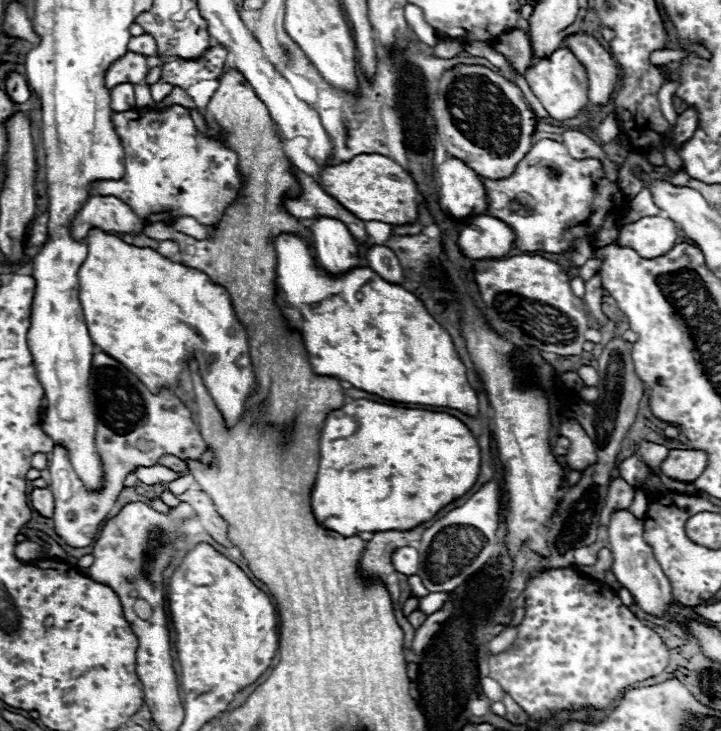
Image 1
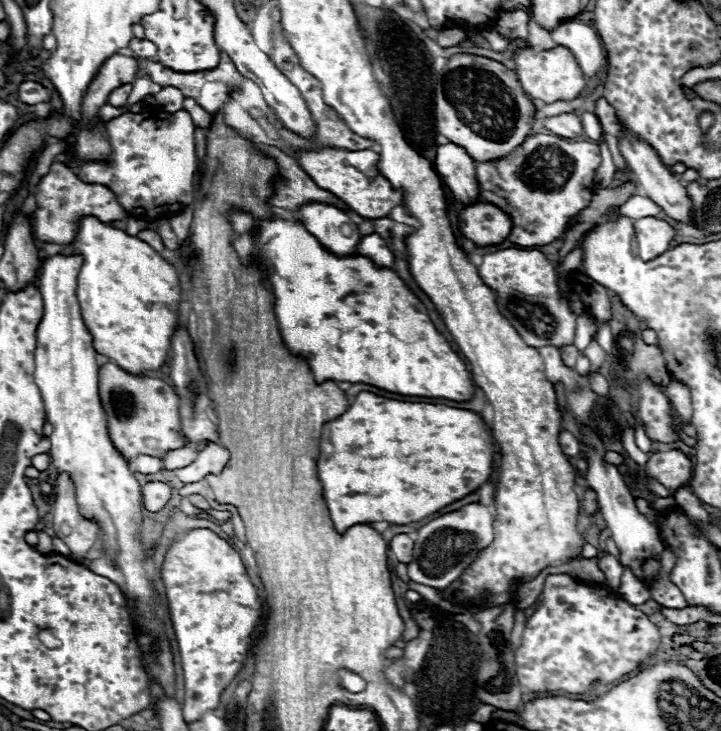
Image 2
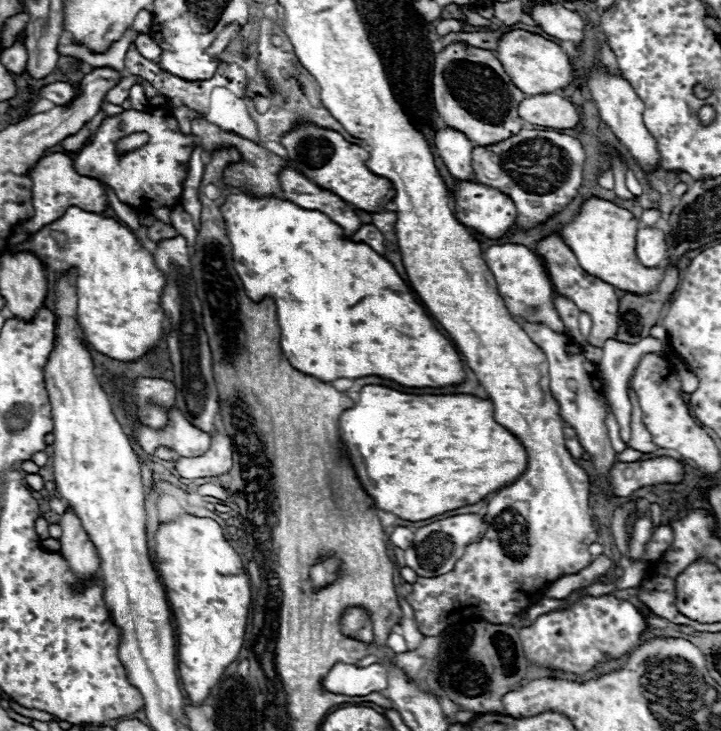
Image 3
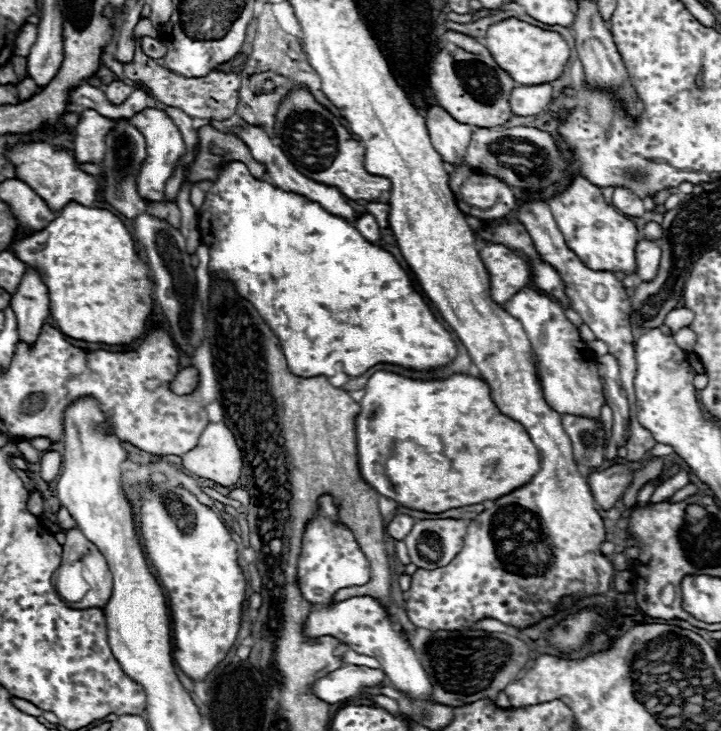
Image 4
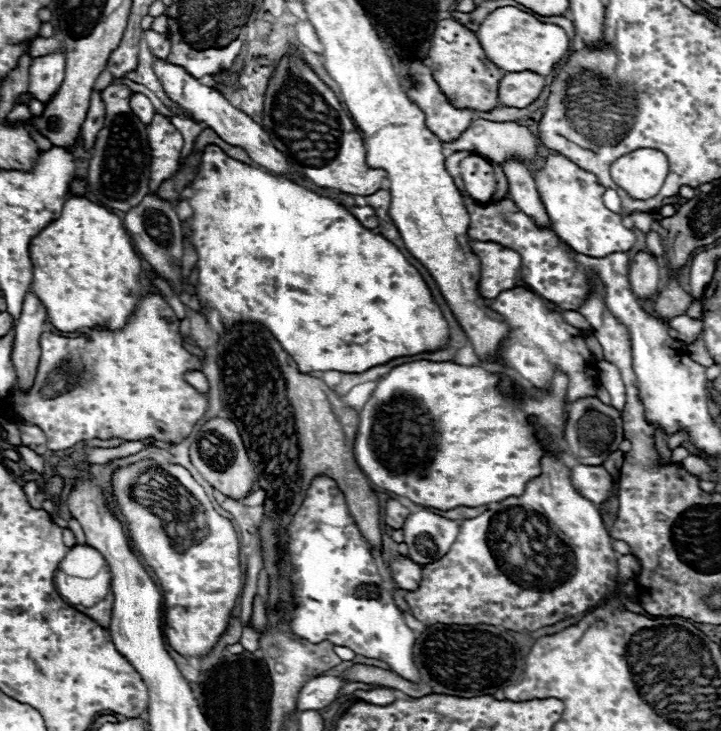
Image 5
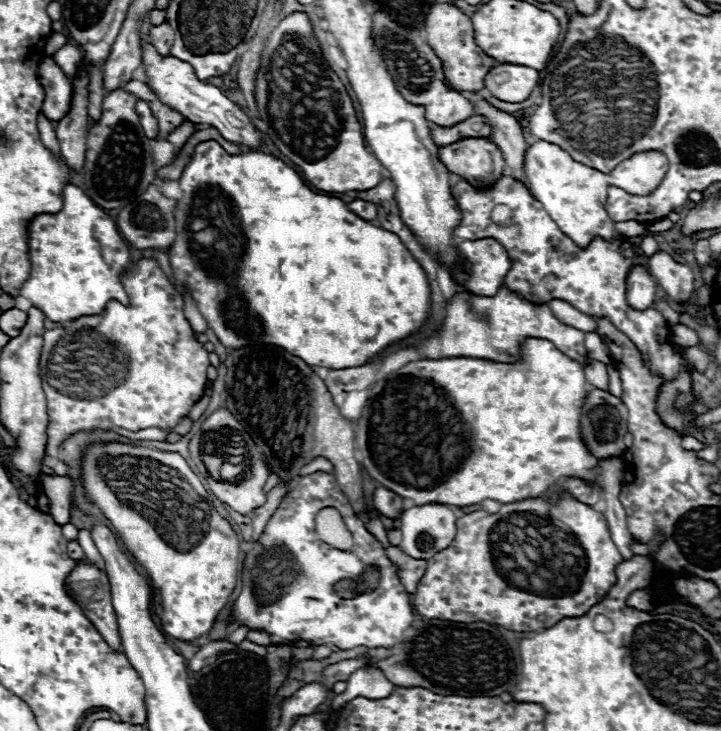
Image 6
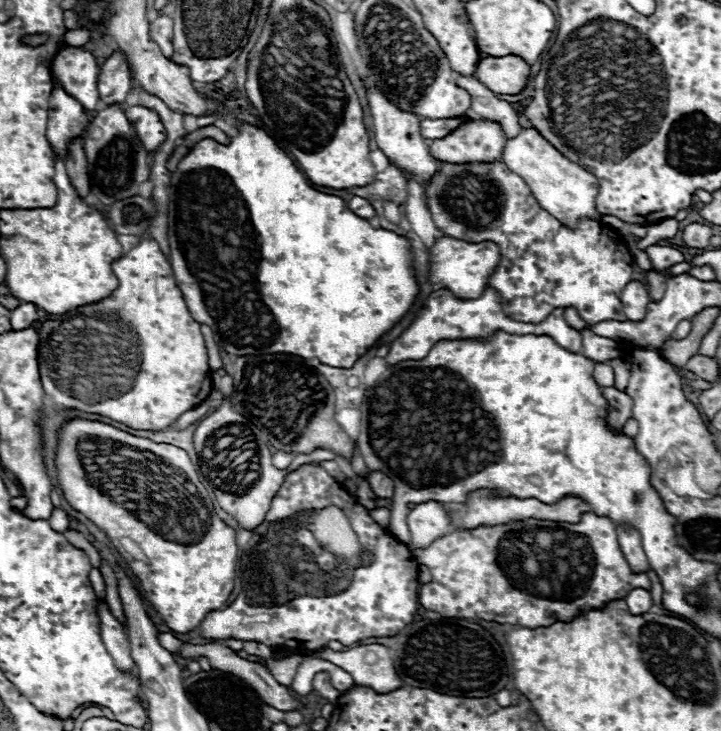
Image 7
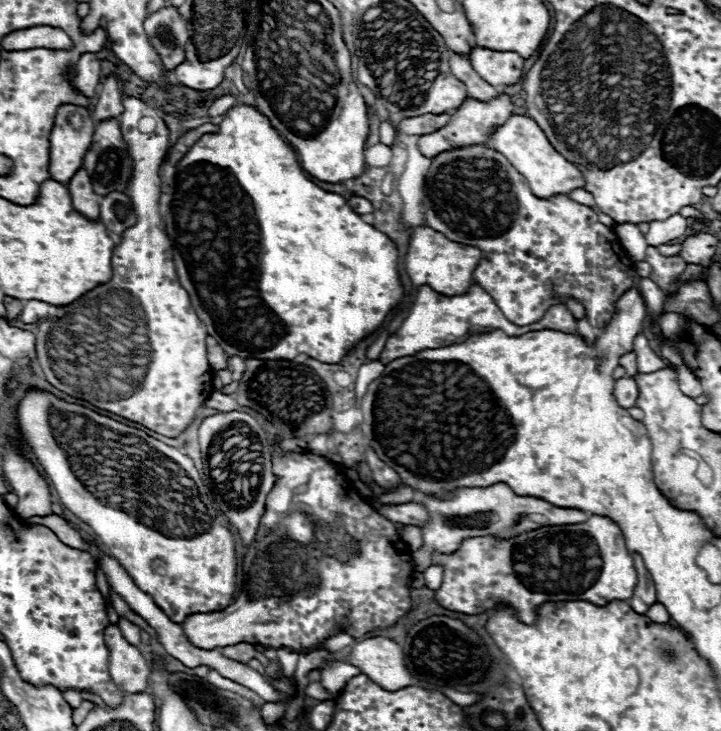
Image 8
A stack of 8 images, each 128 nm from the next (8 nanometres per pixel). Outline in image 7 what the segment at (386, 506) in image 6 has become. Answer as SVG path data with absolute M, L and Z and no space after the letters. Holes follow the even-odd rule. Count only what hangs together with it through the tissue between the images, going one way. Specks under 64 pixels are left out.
M370 472L368 482L370 482L372 492L374 492L378 498L392 500L392 496L394 496L394 484L392 484L392 480L390 480L386 474L382 474L382 472Z

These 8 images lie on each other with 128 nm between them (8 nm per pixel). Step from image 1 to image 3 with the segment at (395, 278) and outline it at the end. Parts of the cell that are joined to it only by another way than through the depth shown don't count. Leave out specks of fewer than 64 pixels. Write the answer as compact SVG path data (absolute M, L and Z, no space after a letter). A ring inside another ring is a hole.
M364 224L358 228L358 232L352 236L354 242L362 242L366 246L370 246L374 252L378 252L380 256L384 256L384 240L382 234L378 232L378 228L374 228L372 224Z

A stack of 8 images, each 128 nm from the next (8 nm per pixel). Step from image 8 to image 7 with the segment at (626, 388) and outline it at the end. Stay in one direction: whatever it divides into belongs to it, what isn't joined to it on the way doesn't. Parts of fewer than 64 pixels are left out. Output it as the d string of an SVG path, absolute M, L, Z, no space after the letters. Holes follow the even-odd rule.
M614 386L602 388L602 396L606 398L606 404L608 404L606 422L614 430L622 430L626 420L632 416L632 398L626 392L616 390Z

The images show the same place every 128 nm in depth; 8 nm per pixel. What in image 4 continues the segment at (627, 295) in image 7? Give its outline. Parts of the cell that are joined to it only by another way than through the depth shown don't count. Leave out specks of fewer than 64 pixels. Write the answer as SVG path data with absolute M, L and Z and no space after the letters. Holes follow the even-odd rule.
M638 240L636 244L636 264L638 264L638 276L646 282L646 280L652 280L658 272L658 266L660 266L660 248L654 240Z

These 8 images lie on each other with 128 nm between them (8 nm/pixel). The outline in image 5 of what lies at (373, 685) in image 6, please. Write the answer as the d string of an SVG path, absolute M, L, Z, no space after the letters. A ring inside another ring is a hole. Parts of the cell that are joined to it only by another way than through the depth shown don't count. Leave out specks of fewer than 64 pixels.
M376 688L376 690L356 690L354 692L354 698L360 698L364 702L370 702L370 704L378 704L378 706L386 706L386 704L392 704L398 696L396 696L396 690L390 690L390 688Z

